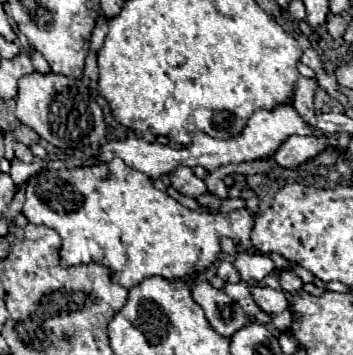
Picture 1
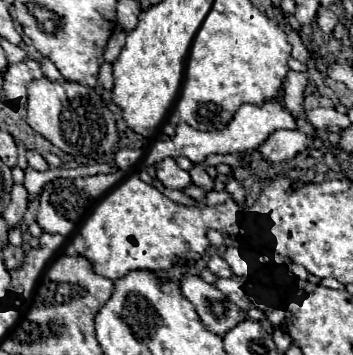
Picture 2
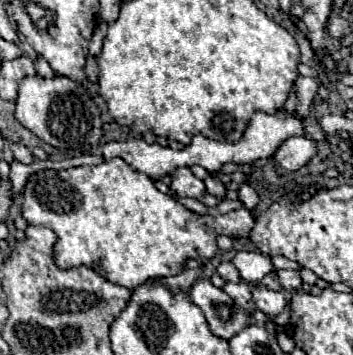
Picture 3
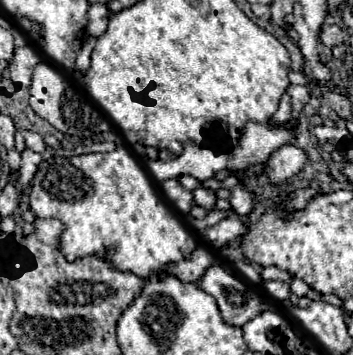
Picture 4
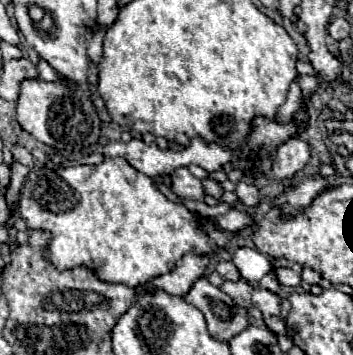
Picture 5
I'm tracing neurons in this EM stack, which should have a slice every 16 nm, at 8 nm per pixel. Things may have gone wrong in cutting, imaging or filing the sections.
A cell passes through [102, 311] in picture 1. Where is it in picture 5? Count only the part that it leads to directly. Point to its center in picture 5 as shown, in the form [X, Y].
[63, 320]

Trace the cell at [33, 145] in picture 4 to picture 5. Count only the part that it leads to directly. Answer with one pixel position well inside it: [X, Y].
[21, 154]

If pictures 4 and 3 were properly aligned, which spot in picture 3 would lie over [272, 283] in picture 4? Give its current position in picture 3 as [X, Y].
[283, 271]

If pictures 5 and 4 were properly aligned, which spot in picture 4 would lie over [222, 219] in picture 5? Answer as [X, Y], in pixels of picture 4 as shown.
[211, 231]

